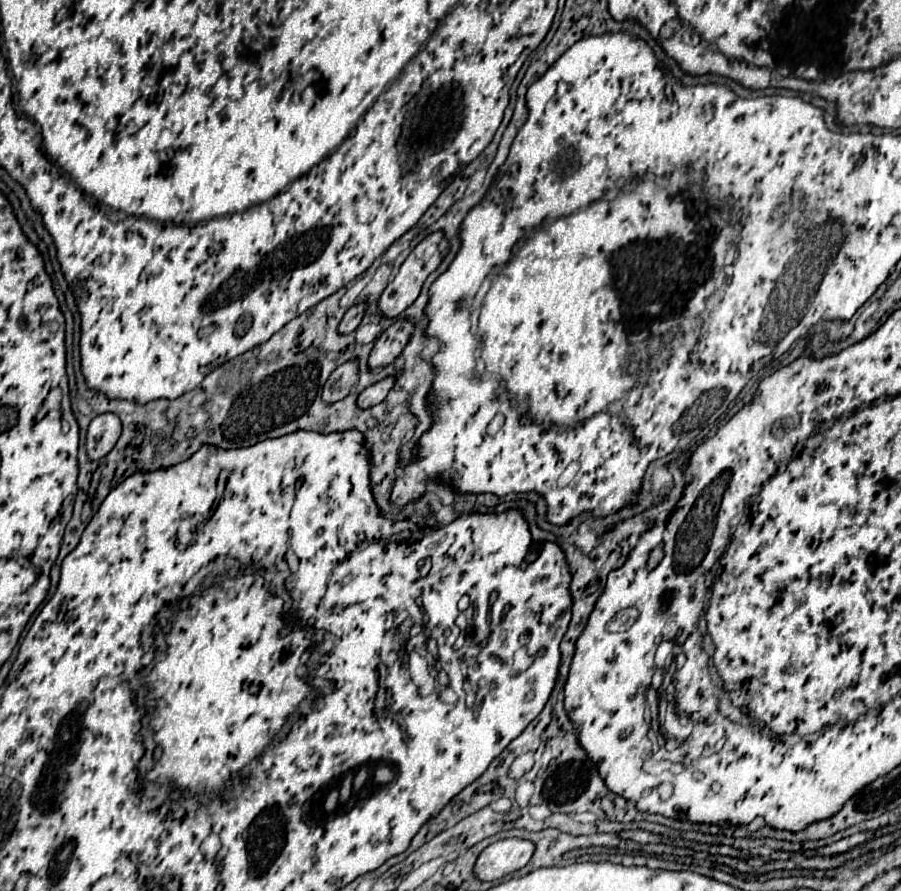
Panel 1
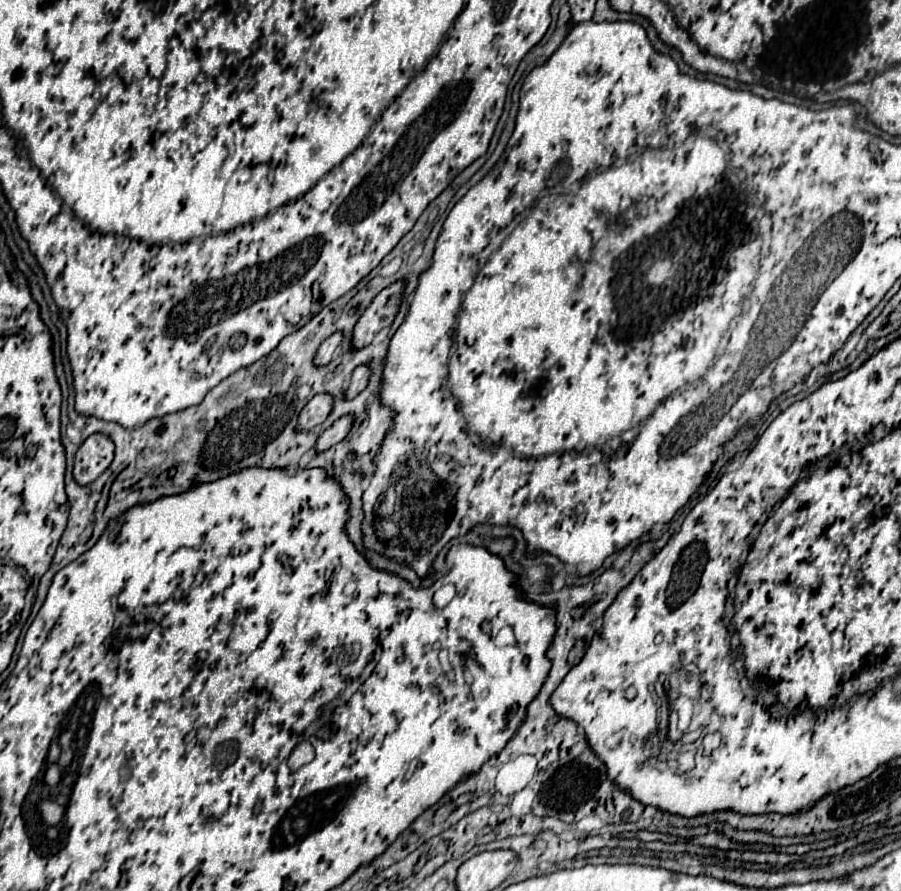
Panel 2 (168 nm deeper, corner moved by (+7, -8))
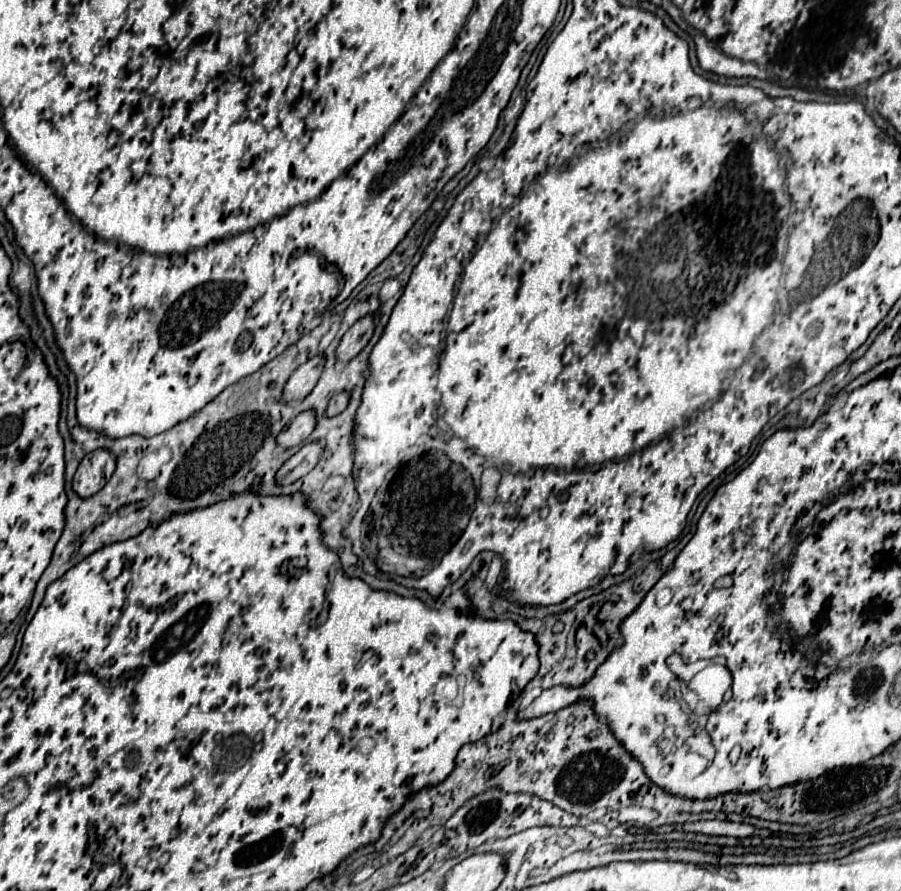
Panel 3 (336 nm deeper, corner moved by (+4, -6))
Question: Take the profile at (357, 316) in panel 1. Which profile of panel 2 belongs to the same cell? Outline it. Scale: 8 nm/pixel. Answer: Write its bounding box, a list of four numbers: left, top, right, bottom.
[313,333,343,367]

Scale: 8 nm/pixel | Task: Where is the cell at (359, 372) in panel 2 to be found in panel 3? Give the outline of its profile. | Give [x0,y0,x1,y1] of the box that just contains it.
[326,391,350,417]

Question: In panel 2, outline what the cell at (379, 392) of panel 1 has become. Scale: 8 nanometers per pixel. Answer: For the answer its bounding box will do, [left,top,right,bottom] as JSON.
[315,415,353,453]

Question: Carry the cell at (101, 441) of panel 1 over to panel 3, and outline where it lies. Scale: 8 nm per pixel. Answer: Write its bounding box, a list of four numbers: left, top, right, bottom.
[72,449,116,497]

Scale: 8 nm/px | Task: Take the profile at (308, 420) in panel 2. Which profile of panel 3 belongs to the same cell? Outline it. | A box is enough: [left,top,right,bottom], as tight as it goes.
[276,409,316,449]

